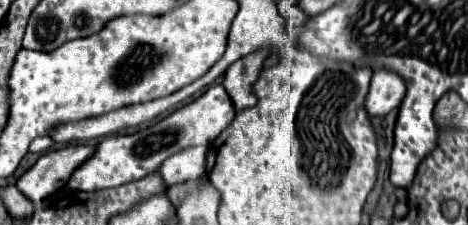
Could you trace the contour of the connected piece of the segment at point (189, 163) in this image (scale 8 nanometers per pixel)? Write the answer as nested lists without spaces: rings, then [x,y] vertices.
[[[198,145],[198,147],[182,149],[182,151],[174,153],[170,159],[166,159],[162,163],[160,171],[162,171],[162,177],[166,179],[168,187],[204,175],[204,171],[206,171],[206,153],[208,153],[208,147]]]

